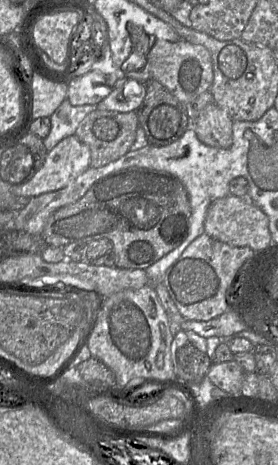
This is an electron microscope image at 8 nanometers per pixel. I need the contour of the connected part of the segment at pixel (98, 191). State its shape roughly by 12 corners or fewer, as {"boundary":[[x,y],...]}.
{"boundary":[[129,167],[53,212],[43,246],[106,238],[145,270],[184,241],[188,192]]}

